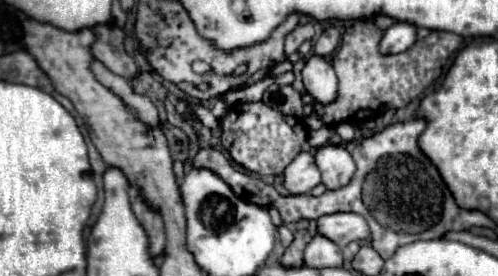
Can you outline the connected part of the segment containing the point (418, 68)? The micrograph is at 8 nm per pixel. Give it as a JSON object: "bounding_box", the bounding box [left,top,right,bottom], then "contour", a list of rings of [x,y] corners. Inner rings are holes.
{"bounding_box":[302,19,464,125],"contour":[[[372,19],[356,21],[342,35],[342,45],[334,53],[332,61],[332,67],[338,75],[338,97],[330,105],[314,105],[314,99],[308,93],[302,95],[302,103],[312,105],[324,125],[354,123],[368,119],[368,109],[376,111],[378,107],[406,107],[444,73],[444,67],[448,65],[450,57],[464,43],[464,39],[456,33],[434,31],[428,37],[416,41],[412,49],[404,53],[382,55],[380,39],[382,29],[378,29]]]}

